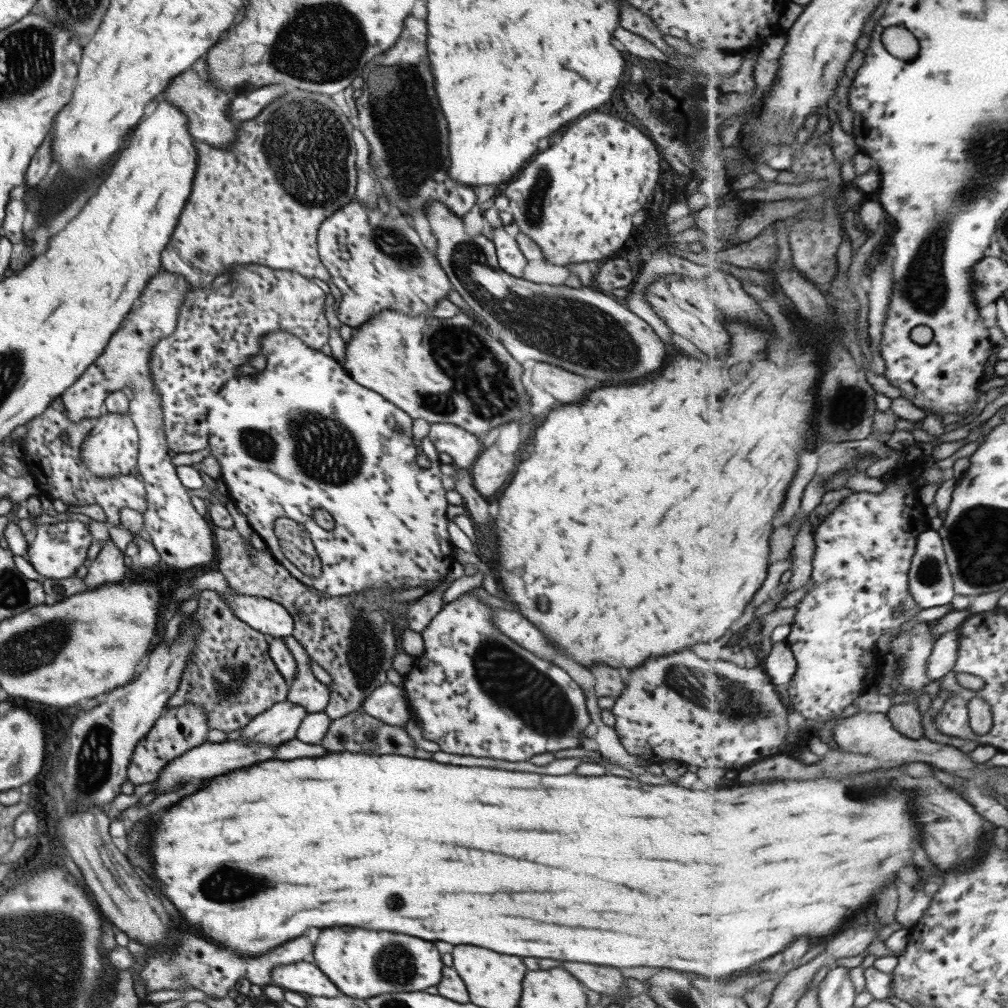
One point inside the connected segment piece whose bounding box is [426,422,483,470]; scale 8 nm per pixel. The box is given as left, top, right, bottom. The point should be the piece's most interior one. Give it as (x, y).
(463, 447)

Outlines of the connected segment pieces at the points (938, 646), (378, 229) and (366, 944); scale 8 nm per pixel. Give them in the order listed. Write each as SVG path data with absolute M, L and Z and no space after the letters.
M960 627L945 631L935 642L933 653L927 661L927 676L931 682L942 680L955 668L959 655Z
M354 199L321 222L316 234L316 247L319 260L329 274L330 281L341 292L336 317L339 322L352 328L384 309L407 316L429 316L428 312L435 307L435 303L447 298L447 292L451 290L447 275L434 254L421 243L409 219L393 218L379 210L366 209Z
M347 926L323 928L312 948L316 967L343 995L355 999L390 992L420 991L427 986L436 986L443 968L439 955L431 942L421 938Z

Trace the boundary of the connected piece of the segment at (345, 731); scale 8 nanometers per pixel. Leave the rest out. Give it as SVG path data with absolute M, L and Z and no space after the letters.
M355 711L346 716L334 719L329 723L327 732L319 740L319 746L326 748L331 753L336 752L354 752L368 755L398 754L399 756L408 756L417 758L417 747L413 740L409 738L405 729L400 726L391 726L389 723L383 723L362 711Z

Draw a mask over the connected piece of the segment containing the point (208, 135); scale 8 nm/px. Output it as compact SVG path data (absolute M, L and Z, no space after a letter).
M191 68L173 77L161 95L164 100L183 113L187 119L187 132L192 139L225 150L232 145L238 127L238 122L230 120L230 114L227 112L232 94L224 93L209 81L202 80Z

